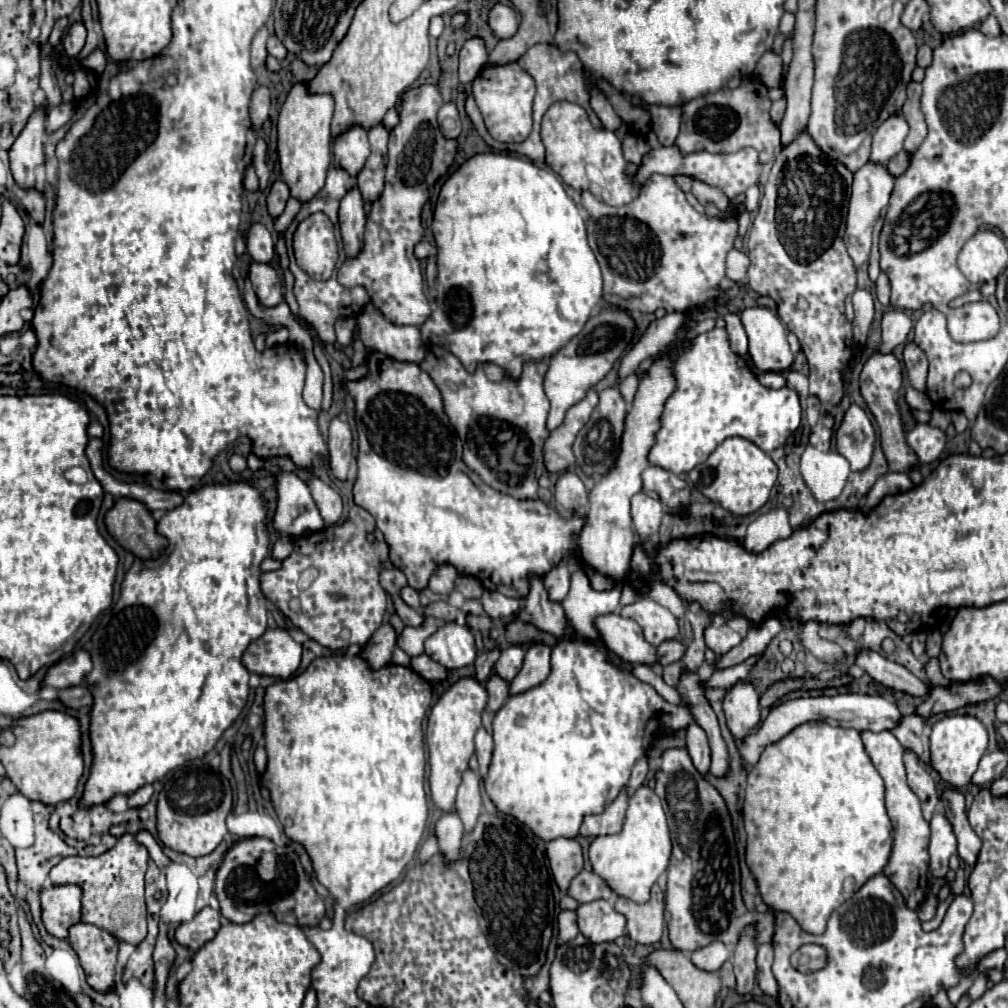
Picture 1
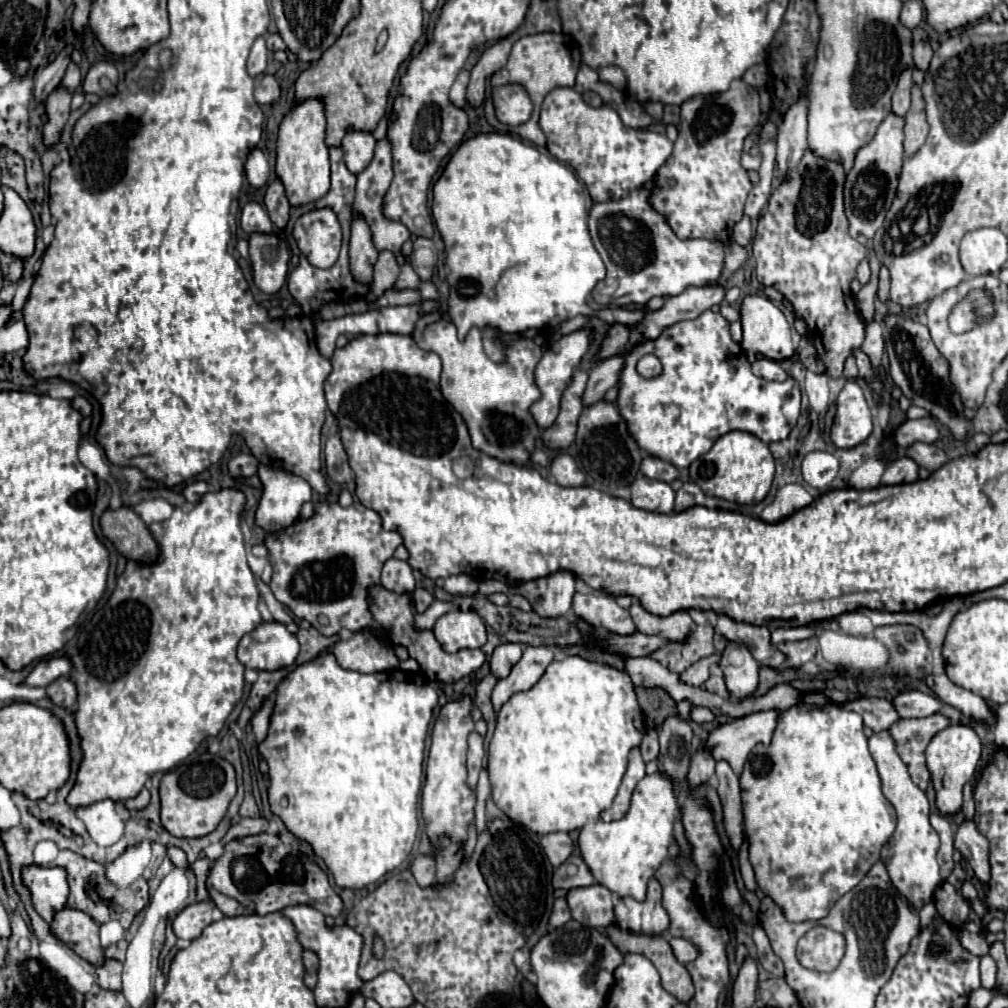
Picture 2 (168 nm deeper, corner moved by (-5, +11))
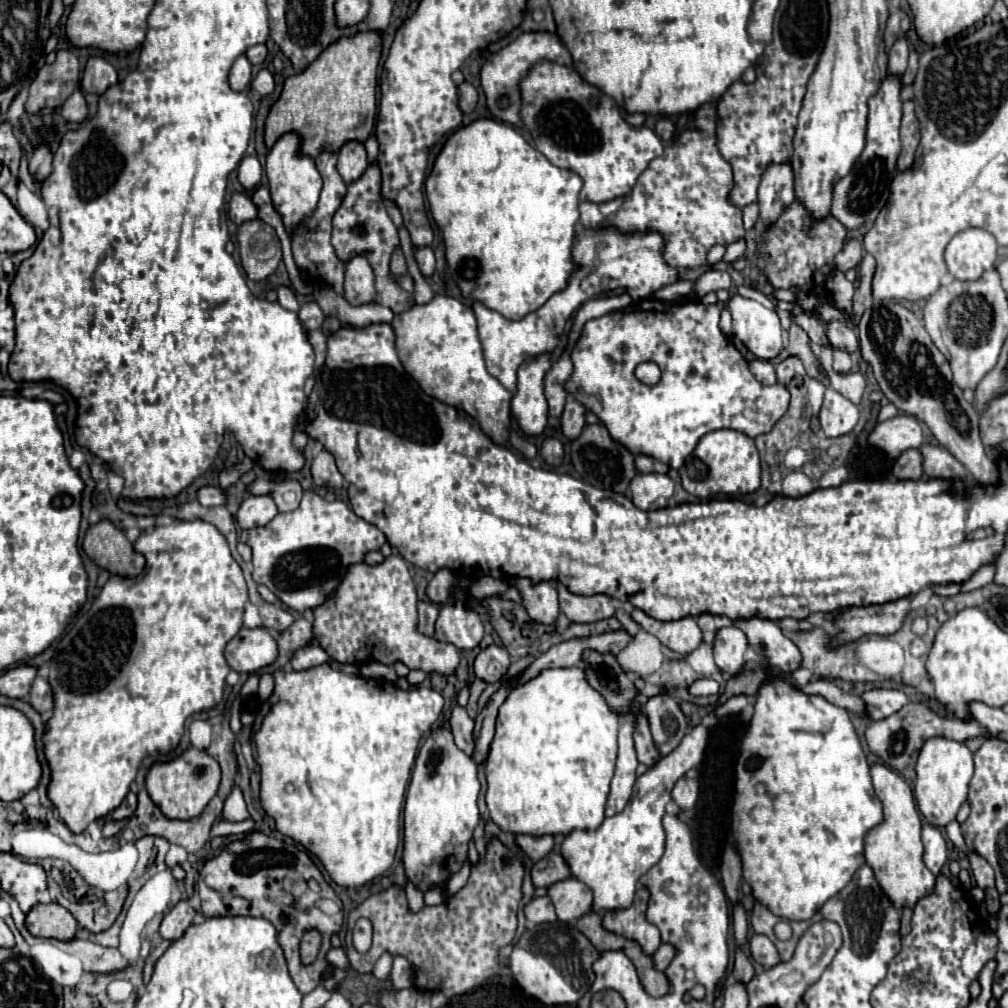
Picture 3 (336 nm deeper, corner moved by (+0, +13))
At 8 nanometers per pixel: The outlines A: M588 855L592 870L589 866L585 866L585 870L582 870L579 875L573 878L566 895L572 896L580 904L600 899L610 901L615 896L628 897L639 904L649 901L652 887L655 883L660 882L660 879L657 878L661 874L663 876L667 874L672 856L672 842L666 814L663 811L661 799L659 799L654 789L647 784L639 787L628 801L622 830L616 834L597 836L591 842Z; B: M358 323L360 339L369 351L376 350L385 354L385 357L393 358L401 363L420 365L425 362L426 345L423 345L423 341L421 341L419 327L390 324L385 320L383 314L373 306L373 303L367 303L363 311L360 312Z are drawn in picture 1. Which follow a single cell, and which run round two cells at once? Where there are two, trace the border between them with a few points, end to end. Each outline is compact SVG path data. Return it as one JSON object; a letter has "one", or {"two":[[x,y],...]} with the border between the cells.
{"A":{"two":[[592,871],[600,875],[608,883],[608,886],[615,895]]},"B":"one"}

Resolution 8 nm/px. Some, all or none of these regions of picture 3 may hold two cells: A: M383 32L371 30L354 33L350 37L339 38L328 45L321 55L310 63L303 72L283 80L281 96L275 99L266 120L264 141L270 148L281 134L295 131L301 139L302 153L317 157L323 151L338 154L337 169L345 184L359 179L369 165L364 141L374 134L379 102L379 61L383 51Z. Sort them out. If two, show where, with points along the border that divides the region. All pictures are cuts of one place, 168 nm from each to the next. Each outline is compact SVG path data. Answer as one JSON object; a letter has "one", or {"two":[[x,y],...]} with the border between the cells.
{"A":{"two":[[363,143],[359,140],[349,140],[338,149],[338,153]]}}

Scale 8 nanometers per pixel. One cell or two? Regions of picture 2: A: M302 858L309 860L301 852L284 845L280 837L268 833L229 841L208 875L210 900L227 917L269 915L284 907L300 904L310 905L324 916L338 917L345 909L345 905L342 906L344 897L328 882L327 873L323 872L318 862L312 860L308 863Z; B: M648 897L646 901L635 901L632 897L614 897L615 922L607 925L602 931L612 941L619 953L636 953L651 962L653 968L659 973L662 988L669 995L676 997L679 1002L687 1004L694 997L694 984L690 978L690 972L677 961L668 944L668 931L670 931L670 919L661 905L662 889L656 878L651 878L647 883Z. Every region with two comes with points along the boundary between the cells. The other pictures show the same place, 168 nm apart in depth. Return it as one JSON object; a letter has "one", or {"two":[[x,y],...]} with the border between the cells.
{"A":"one","B":{"two":[[615,921],[622,929],[635,933],[665,935]]}}

